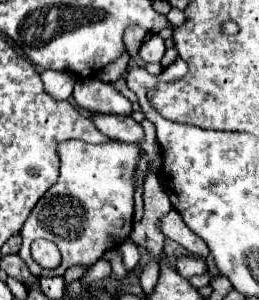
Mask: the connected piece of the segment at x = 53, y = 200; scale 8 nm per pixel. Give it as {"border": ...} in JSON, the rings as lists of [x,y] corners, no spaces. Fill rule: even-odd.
{"border":[[[67,140],[59,144],[59,158],[61,158],[61,174],[55,186],[51,186],[43,198],[37,202],[37,206],[33,208],[33,212],[29,214],[29,218],[25,220],[23,228],[21,228],[21,250],[19,256],[25,260],[27,268],[31,270],[31,274],[35,276],[63,276],[65,270],[73,268],[73,266],[91,266],[95,264],[107,250],[117,248],[119,244],[123,244],[131,230],[133,230],[133,168],[137,162],[137,150],[139,144],[125,144],[125,142],[115,142],[109,140],[109,144],[87,144],[83,140]],[[37,238],[47,238],[51,242],[57,244],[59,252],[61,252],[61,264],[53,270],[47,270],[43,266],[39,266],[31,254],[29,254],[29,246],[33,240]]]}

